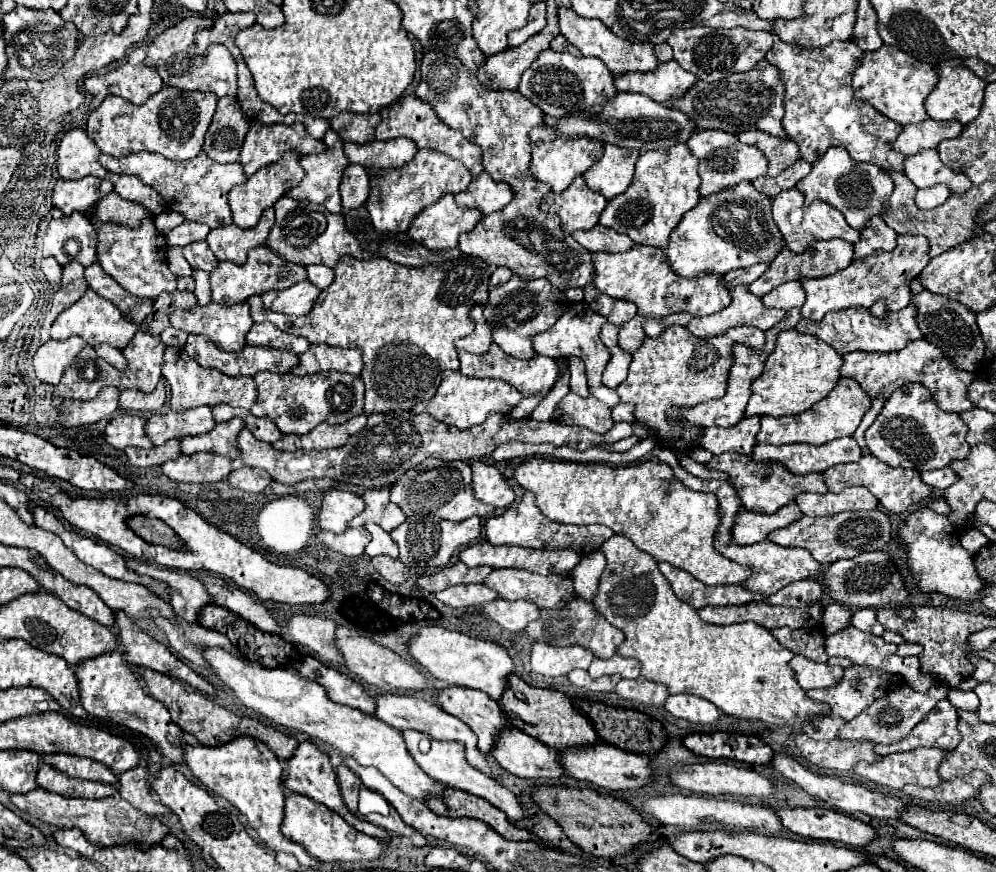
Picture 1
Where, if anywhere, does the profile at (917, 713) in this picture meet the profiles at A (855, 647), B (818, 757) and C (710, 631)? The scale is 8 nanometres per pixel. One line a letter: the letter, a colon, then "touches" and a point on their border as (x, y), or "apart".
A: touches (918, 690)
B: touches (837, 738)
C: touches (815, 717)

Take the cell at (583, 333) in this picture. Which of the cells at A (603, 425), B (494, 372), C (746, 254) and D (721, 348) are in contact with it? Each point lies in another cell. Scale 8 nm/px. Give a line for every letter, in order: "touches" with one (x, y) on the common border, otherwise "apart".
A: touches (601, 400)
B: touches (546, 356)
C: apart
D: touches (617, 396)

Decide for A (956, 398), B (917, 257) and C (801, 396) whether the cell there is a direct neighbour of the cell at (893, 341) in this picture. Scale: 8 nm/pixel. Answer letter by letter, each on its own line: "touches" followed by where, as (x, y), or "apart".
A: touches (883, 352)
B: touches (836, 310)
C: touches (821, 340)

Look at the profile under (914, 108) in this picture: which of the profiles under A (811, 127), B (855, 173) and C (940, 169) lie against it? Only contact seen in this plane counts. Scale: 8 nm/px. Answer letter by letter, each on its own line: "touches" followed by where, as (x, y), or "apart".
A: touches (865, 100)
B: apart
C: apart

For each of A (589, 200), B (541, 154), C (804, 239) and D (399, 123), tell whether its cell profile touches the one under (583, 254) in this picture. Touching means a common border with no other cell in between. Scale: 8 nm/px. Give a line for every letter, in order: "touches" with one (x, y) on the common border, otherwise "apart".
A: touches (542, 198)
B: touches (530, 159)
C: apart
D: touches (453, 128)

